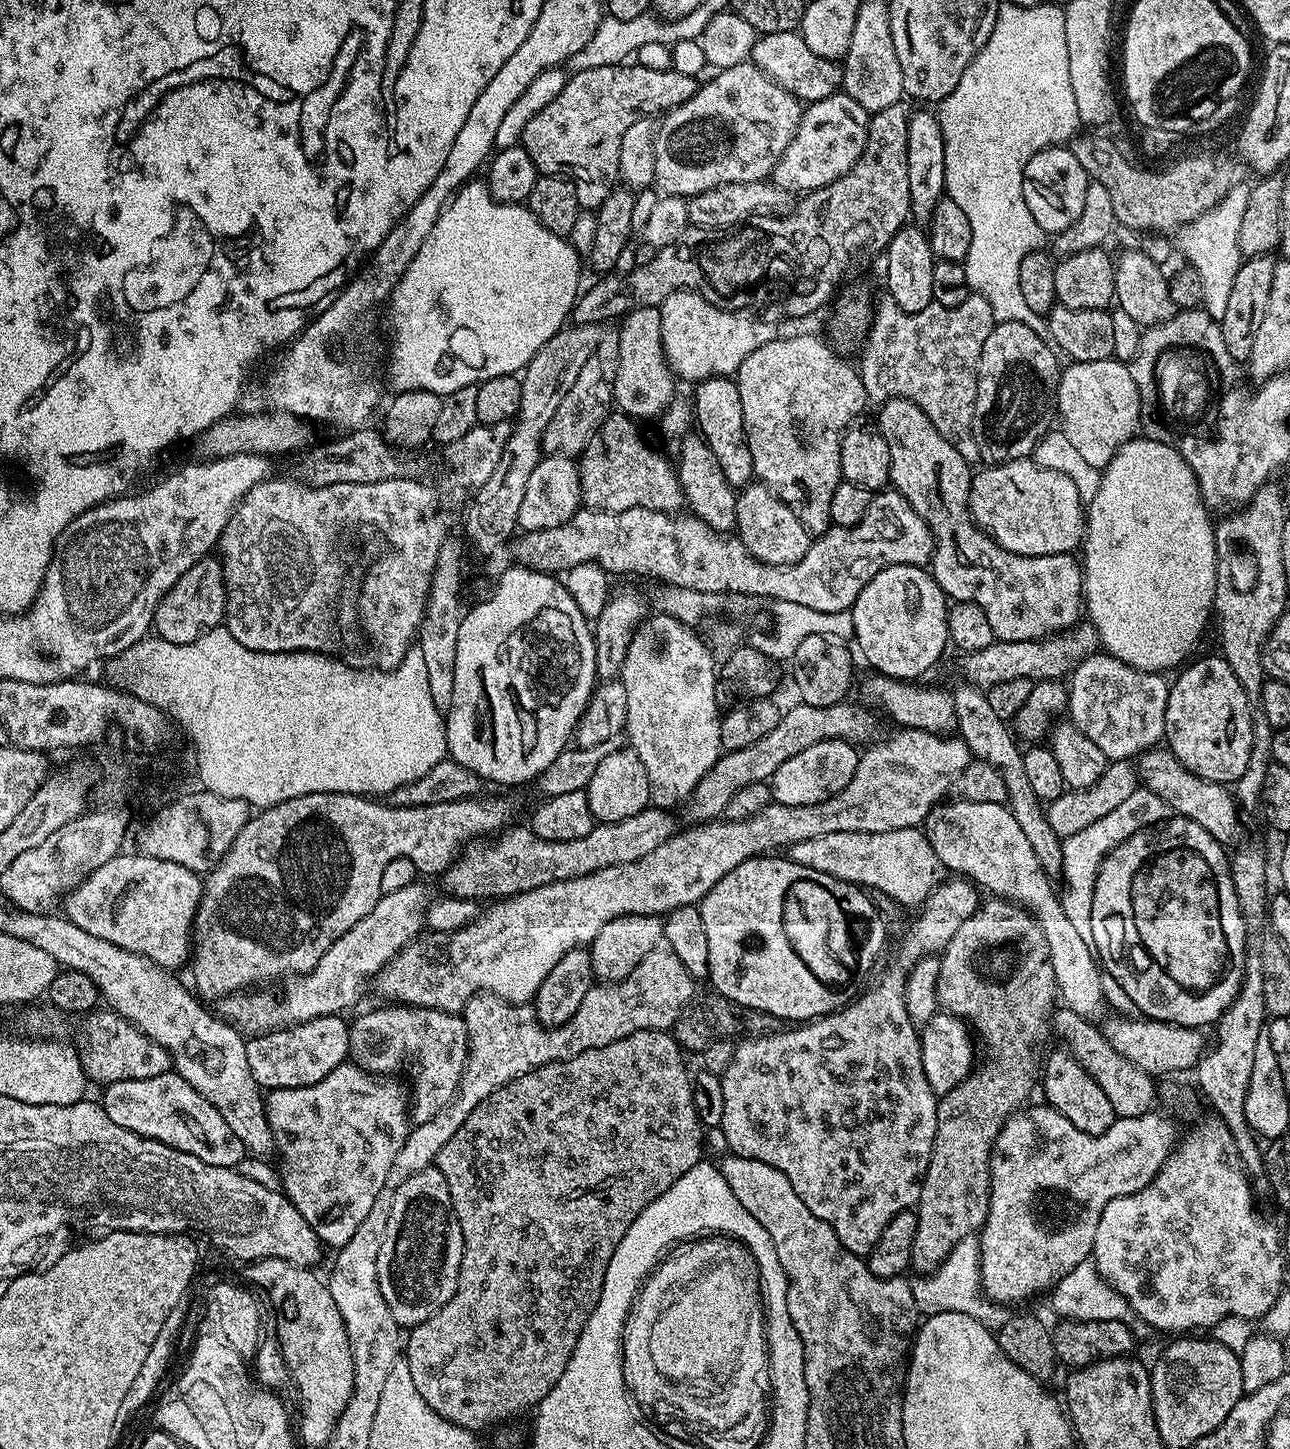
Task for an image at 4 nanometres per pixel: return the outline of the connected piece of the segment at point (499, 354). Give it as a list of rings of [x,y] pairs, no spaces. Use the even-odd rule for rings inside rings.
[[[473,178],[459,192],[453,195],[450,203],[441,212],[438,222],[434,222],[434,230],[430,230],[430,234],[426,234],[426,242],[422,242],[422,247],[419,248],[418,254],[414,254],[414,262],[410,262],[410,266],[406,266],[404,276],[398,282],[398,286],[392,292],[392,298],[386,305],[388,311],[388,324],[392,327],[392,349],[388,352],[388,376],[386,372],[386,380],[393,384],[393,389],[396,392],[409,392],[410,390],[426,390],[438,394],[441,398],[448,396],[454,390],[462,390],[462,386],[470,386],[471,384],[481,384],[484,380],[490,378],[498,378],[499,376],[510,376],[519,373],[530,362],[530,358],[534,358],[534,354],[538,354],[538,350],[542,346],[546,346],[546,342],[550,342],[550,338],[554,338],[554,334],[558,334],[560,329],[569,323],[572,307],[576,304],[576,298],[582,291],[582,283],[580,284],[580,263],[582,257],[576,252],[574,246],[569,243],[565,237],[554,234],[550,230],[546,230],[546,226],[542,226],[542,222],[538,222],[538,218],[534,218],[534,214],[524,204],[499,204],[496,199],[490,194],[487,183],[483,179]]]

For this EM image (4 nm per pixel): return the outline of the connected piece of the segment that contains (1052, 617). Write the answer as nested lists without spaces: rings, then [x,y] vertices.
[[[889,396],[879,408],[875,427],[886,446],[890,446],[891,487],[900,492],[904,501],[928,523],[934,541],[930,571],[949,601],[961,600],[982,606],[990,621],[990,630],[994,630],[997,640],[1047,640],[1049,636],[1059,636],[1081,623],[1082,613],[1086,608],[1081,561],[1066,552],[1023,556],[1006,551],[983,528],[977,526],[972,518],[972,512],[968,508],[968,495],[974,472],[962,458],[962,454],[958,454],[958,450],[954,450],[954,446],[950,446],[950,442],[946,442],[946,438],[942,438],[938,430],[934,430],[930,418],[926,418],[926,414],[922,414],[922,410],[914,406],[914,402],[901,396]]]

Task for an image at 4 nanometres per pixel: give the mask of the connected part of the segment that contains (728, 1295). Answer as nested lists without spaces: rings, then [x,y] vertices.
[[[712,1234],[707,1238],[696,1238],[691,1242],[681,1243],[675,1251],[661,1259],[660,1263],[652,1269],[652,1275],[644,1281],[636,1303],[632,1305],[628,1323],[624,1325],[622,1355],[624,1381],[627,1382],[628,1391],[632,1392],[635,1400],[638,1398],[644,1400],[670,1398],[672,1384],[674,1386],[676,1384],[700,1384],[700,1380],[694,1380],[694,1378],[718,1378],[718,1380],[758,1378],[764,1382],[764,1376],[768,1373],[768,1342],[764,1331],[764,1301],[760,1295],[760,1268],[756,1265],[756,1259],[750,1255],[748,1249],[739,1240],[731,1239],[723,1234]]]

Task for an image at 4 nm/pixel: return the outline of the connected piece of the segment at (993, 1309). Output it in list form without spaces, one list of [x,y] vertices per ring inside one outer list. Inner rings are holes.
[[[975,1235],[962,1240],[946,1258],[942,1266],[911,1281],[917,1308],[923,1315],[934,1313],[968,1313],[993,1332],[1009,1320],[1010,1312],[1005,1305],[989,1301],[981,1286],[980,1241]]]

